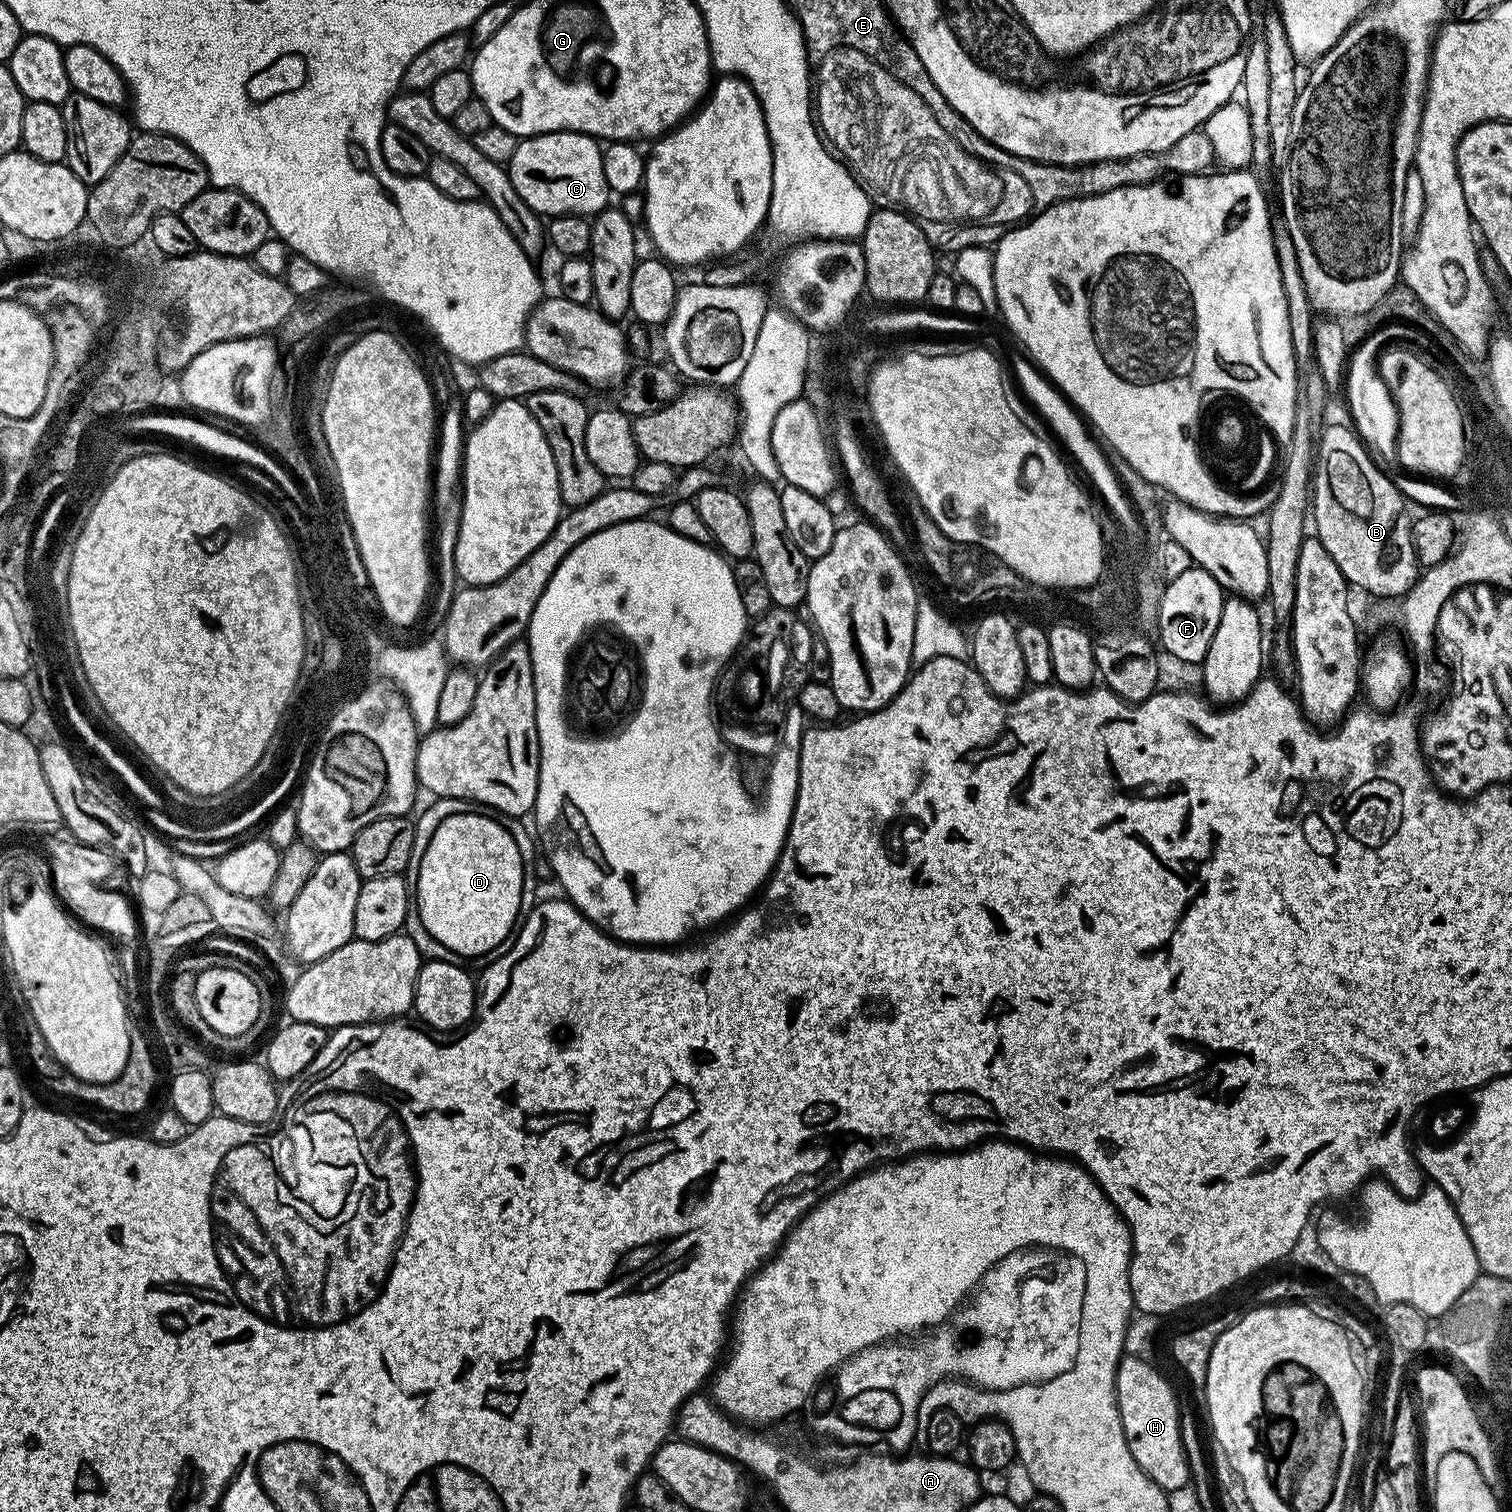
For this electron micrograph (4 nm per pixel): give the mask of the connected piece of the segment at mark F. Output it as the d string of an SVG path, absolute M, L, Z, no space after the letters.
M1193 566L1186 574L1167 581L1160 612L1159 647L1164 647L1174 659L1184 664L1203 665L1206 650L1210 650L1210 638L1214 638L1214 630L1218 630L1225 599L1226 593L1220 583L1204 568Z

